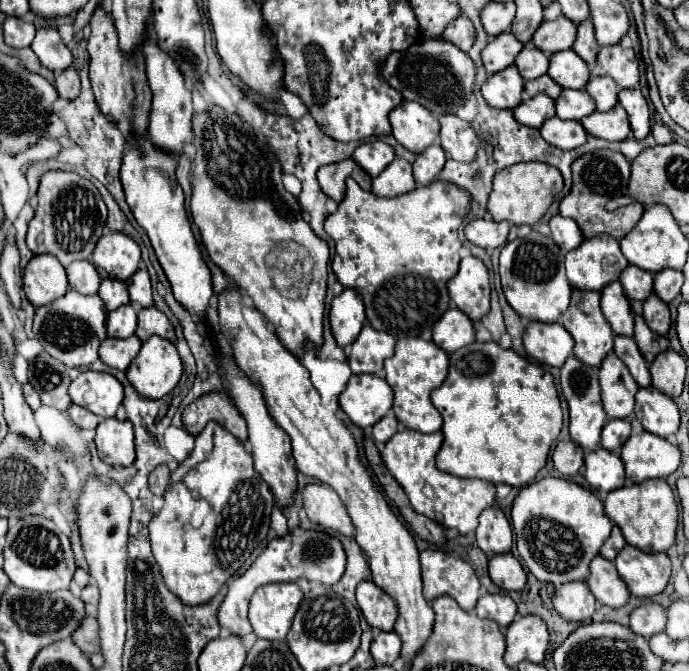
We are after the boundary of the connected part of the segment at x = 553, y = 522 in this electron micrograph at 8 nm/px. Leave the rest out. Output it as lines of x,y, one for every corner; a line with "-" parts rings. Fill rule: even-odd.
542,478
528,484
514,500
512,526
516,548
528,570
542,582
554,586
582,580
590,576
590,562
610,536
612,522
602,502
586,488
566,478

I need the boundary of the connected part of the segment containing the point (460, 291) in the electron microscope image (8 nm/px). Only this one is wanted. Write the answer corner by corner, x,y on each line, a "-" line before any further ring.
464,256
458,274
448,282
448,292
452,304
478,322
490,310
490,280
484,262
476,256

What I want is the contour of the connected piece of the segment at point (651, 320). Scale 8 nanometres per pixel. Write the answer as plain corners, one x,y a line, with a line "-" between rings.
654,292
652,296
648,296
644,302
642,302
642,316
646,320
646,324
650,326
652,332
656,334
668,334
670,330
670,310
668,310
668,304
662,302

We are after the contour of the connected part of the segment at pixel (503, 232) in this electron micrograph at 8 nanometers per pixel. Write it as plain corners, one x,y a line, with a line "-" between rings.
490,218
472,220
464,226
466,238
472,244
486,248
486,250
494,250
498,246
504,246
506,238
508,238
508,230
510,230
508,222
494,222

